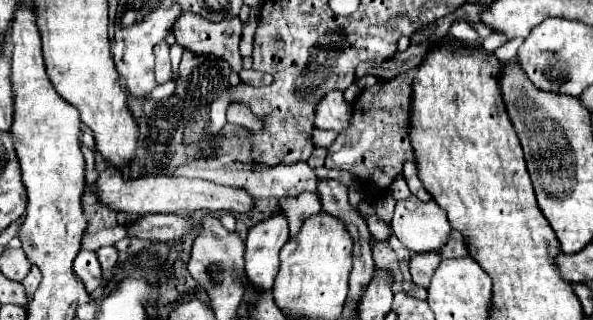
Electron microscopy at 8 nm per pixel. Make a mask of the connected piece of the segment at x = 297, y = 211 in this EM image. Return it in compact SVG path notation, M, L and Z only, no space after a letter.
M304 192L296 198L286 198L280 202L280 210L286 210L286 216L288 216L288 222L290 222L290 234L296 234L302 226L302 222L320 212L322 210L322 204L320 204L320 194L318 192Z

